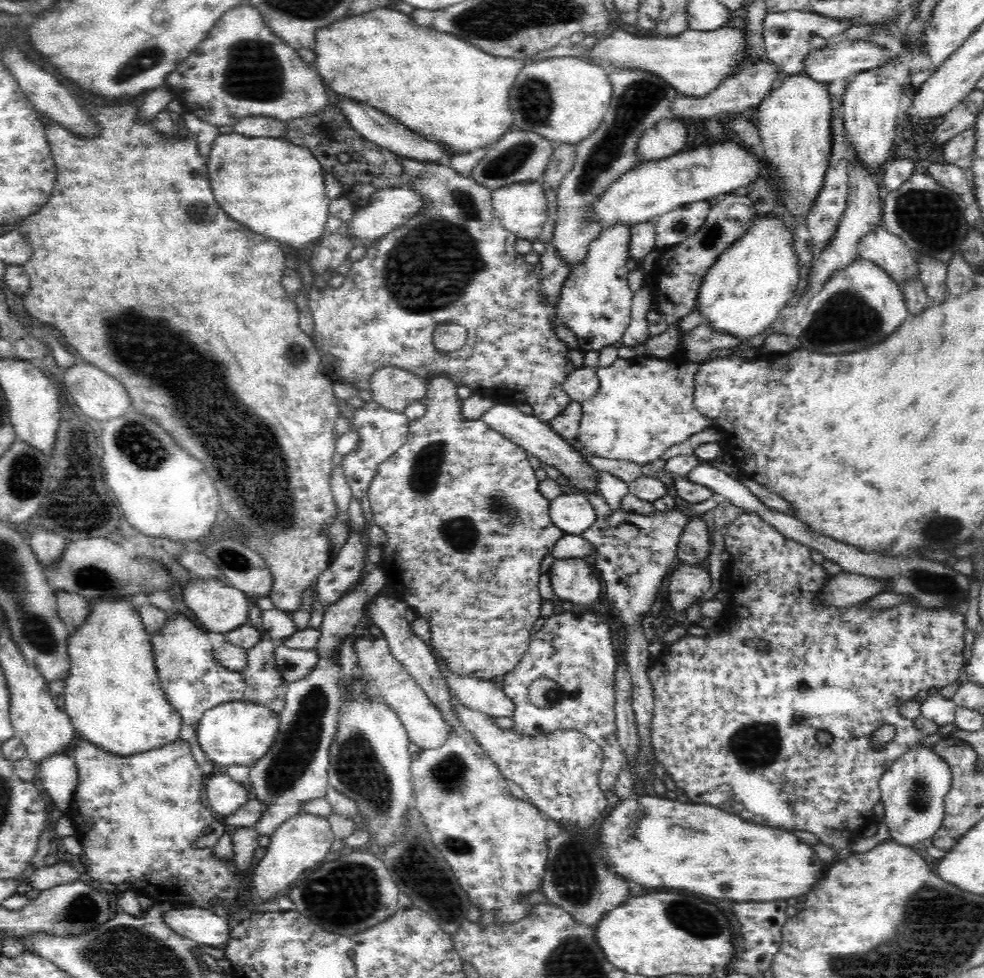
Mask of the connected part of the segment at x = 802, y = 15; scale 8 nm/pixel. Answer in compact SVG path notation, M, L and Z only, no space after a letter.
M789 11L784 13L769 13L764 20L763 37L766 52L764 58L772 61L774 65L783 73L780 81L784 77L794 76L802 72L802 60L808 54L808 43L814 36L836 41L838 34L846 32L846 29L852 27L854 22L848 20L838 20L828 18L815 13L803 11Z

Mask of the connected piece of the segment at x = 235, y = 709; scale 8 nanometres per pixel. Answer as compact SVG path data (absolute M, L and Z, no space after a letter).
M244 700L233 701L219 704L203 715L196 730L196 739L214 764L222 767L233 764L250 766L271 750L279 728L280 715L274 713L270 707Z

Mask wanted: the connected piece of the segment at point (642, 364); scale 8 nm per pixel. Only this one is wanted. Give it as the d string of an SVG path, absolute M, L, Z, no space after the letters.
M680 354L667 359L642 355L628 361L618 357L608 367L597 367L600 390L592 398L581 402L583 416L577 438L584 453L609 460L630 460L643 465L658 460L675 444L686 443L694 434L714 428L713 422L694 408L698 368L699 362L689 361Z

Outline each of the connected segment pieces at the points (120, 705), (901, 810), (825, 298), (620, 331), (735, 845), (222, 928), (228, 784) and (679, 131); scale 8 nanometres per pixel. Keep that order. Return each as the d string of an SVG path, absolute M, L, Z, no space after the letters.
M125 598L120 599L96 599L88 600L92 612L88 616L88 620L80 626L71 630L70 638L68 639L68 654L71 667L68 676L64 678L65 681L65 698L63 709L69 714L69 718L73 722L75 731L82 740L88 740L89 743L100 747L102 751L106 751L110 755L127 758L132 754L140 754L155 748L166 746L179 739L179 734L182 726L182 719L180 713L170 704L164 697L164 691L161 689L159 676L156 674L155 662L153 659L152 645L149 642L151 634L144 628L140 615L135 610L136 606L132 605L131 600Z
M911 745L889 765L880 777L879 789L883 802L884 824L891 839L906 846L922 845L924 840L939 832L945 816L945 796L952 786L952 771L947 761L934 748Z
M856 257L843 269L838 269L817 292L806 301L803 314L799 316L798 331L800 344L810 352L832 354L836 352L856 352L861 348L871 347L883 341L884 336L892 334L908 316L907 304L903 297L901 285L891 273L884 271L880 265L871 260Z
M614 224L605 228L588 248L587 258L576 266L566 279L559 302L556 320L565 324L577 337L578 349L586 354L613 345L625 334L631 319L634 292L628 287L626 261L629 259L630 224Z
M656 796L620 800L620 804L604 818L599 840L600 852L607 856L612 870L620 872L626 880L650 888L688 888L692 892L738 903L764 903L807 895L822 882L831 867L830 863L819 859L814 846L800 841L791 831L752 824L708 804L678 802Z
M171 909L164 913L164 919L173 932L198 946L223 949L231 941L229 920L214 914L210 909Z
M228 773L211 776L205 782L205 798L213 812L230 816L251 797L246 783L234 780Z
M668 116L643 132L639 156L643 161L656 160L682 151L688 138L684 118Z

